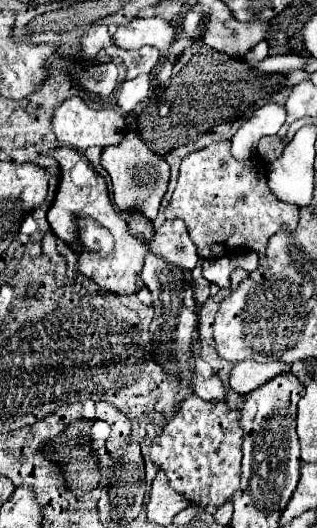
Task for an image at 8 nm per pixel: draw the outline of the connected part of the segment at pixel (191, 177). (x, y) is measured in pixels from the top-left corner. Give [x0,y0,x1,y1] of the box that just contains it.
[165,141,299,259]

